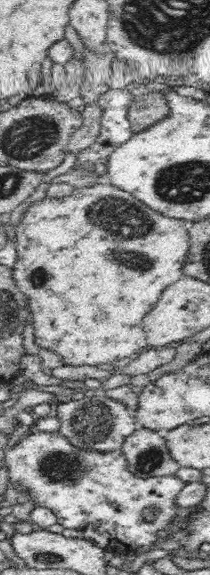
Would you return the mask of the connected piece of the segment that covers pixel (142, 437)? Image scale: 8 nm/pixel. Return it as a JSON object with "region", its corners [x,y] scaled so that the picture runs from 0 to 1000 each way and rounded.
{"region":[[[671,741],[576,777],[657,831],[833,828],[871,814],[819,793],[781,751]]]}

